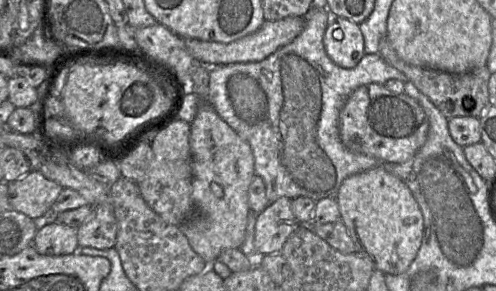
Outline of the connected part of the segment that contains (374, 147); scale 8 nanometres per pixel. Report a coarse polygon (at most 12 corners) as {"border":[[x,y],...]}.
{"border":[[371,83],[340,112],[349,151],[402,164],[425,144],[414,98]]}

